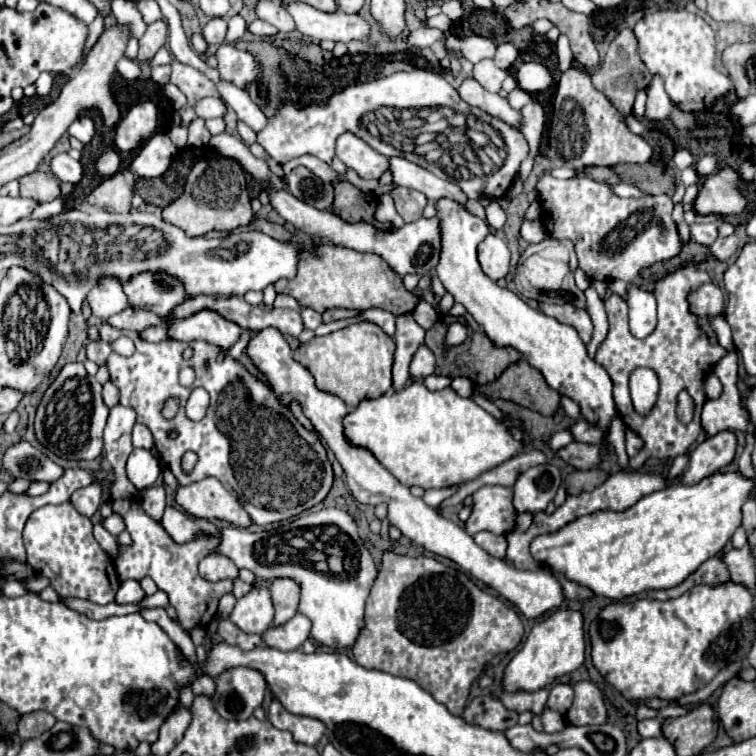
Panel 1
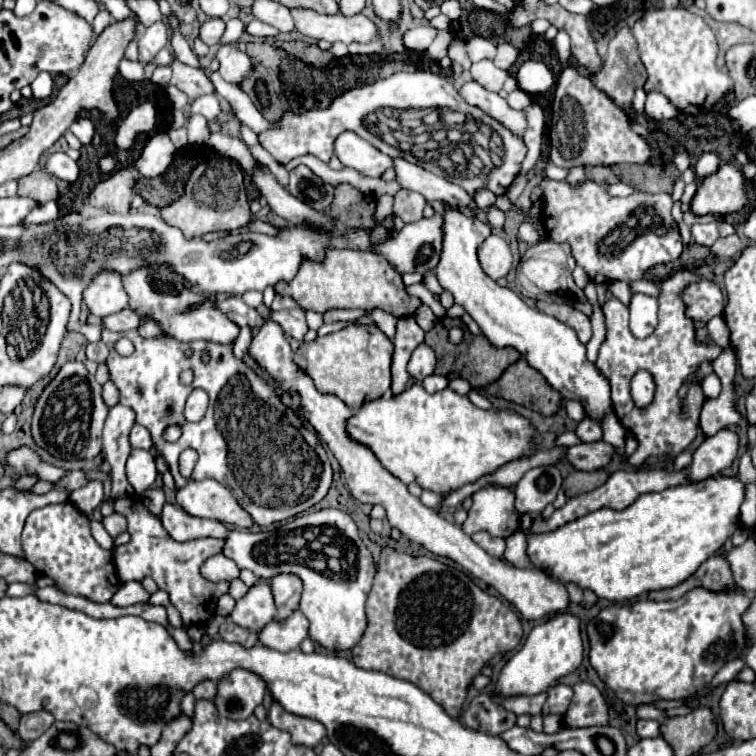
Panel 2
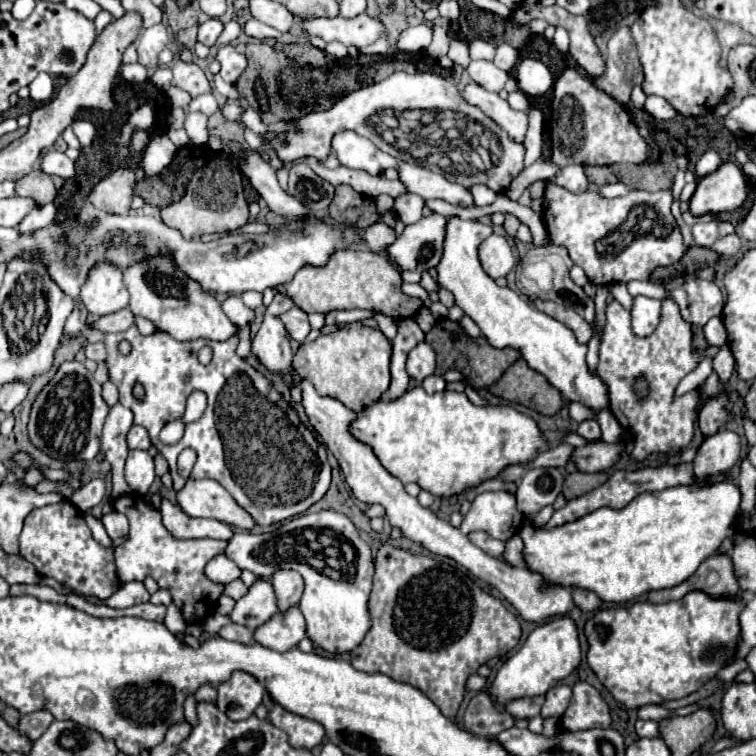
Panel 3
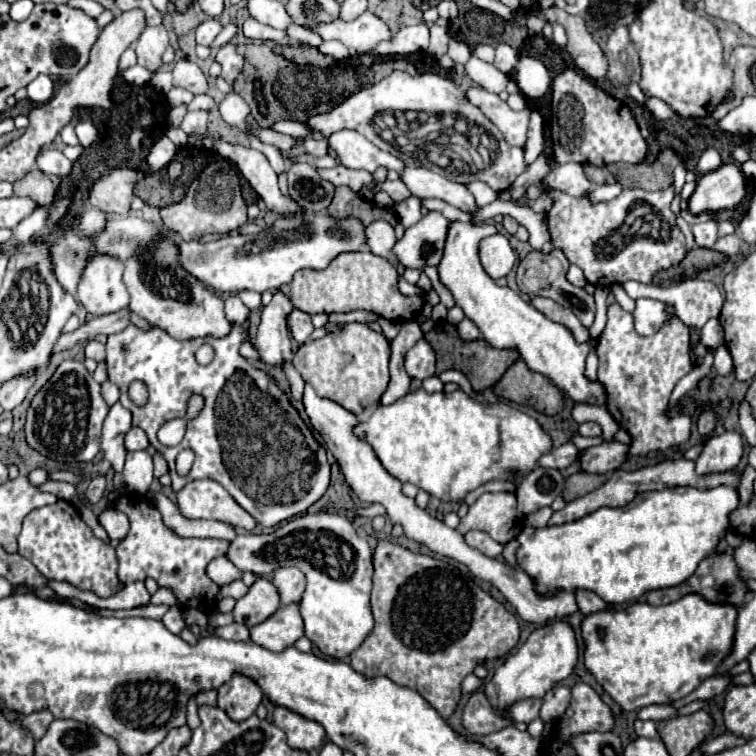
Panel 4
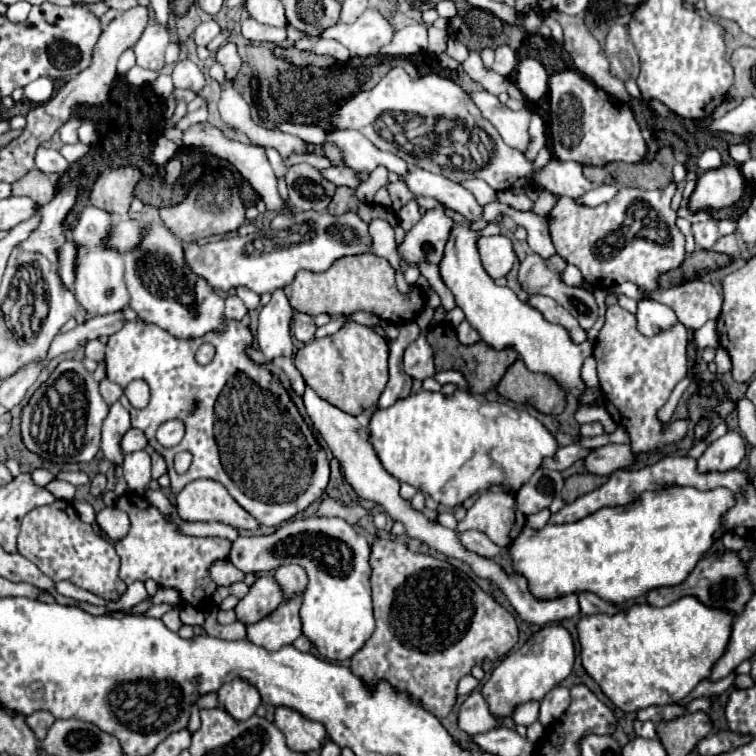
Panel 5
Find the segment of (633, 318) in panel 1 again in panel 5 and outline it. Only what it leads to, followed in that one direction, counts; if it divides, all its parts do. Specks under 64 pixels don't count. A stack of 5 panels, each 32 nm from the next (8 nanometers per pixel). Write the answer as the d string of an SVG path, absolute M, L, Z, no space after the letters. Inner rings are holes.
M640 300L636 318L638 318L638 330L644 336L660 334L662 330L668 330L678 324L676 314L668 306L660 304L656 300Z

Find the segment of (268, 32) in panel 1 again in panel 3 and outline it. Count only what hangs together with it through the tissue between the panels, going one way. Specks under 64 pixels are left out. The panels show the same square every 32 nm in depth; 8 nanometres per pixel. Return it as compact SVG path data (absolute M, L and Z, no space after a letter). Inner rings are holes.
M250 18L246 24L244 24L244 34L246 36L252 36L252 38L258 38L258 40L266 40L266 38L280 38L280 32L268 24L260 24L258 20Z

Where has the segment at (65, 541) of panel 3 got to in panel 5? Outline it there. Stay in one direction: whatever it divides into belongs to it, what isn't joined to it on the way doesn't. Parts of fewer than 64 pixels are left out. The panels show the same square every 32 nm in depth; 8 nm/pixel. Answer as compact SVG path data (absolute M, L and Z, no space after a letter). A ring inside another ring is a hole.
M57 499L54 504L38 506L24 516L18 536L18 554L32 560L54 582L68 580L98 598L118 600L126 592L126 584L118 576L120 558L114 546L100 538L90 524L84 524L66 500Z

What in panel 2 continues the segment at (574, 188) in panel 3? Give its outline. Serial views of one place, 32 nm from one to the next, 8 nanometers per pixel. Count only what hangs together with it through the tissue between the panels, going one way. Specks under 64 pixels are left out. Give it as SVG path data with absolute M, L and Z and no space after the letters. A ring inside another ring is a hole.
M572 166L572 168L568 168L566 182L568 182L570 186L578 186L578 184L582 184L584 180L586 180L586 176L584 176L584 168L582 168L582 166Z

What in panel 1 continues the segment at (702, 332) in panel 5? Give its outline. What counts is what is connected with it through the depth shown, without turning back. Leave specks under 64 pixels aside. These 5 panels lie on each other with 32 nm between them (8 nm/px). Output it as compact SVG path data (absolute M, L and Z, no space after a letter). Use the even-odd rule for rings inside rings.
M716 316L712 322L712 332L718 340L720 346L724 346L726 350L734 350L734 344L732 344L732 334L730 334L730 328L728 328L728 322L724 320L724 316Z

